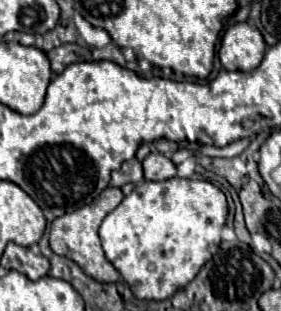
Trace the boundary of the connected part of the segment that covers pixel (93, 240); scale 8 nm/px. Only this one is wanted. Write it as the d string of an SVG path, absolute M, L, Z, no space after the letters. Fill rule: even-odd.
M104 188L104 192L98 196L98 202L96 204L90 204L90 206L82 206L66 216L60 216L52 222L52 228L50 228L50 248L58 254L58 256L64 256L64 258L70 258L74 260L90 278L98 280L98 282L118 282L120 274L118 270L106 260L104 256L104 250L100 246L100 238L98 238L98 228L104 220L104 216L108 212L112 212L120 202L122 202L122 192L120 188Z

